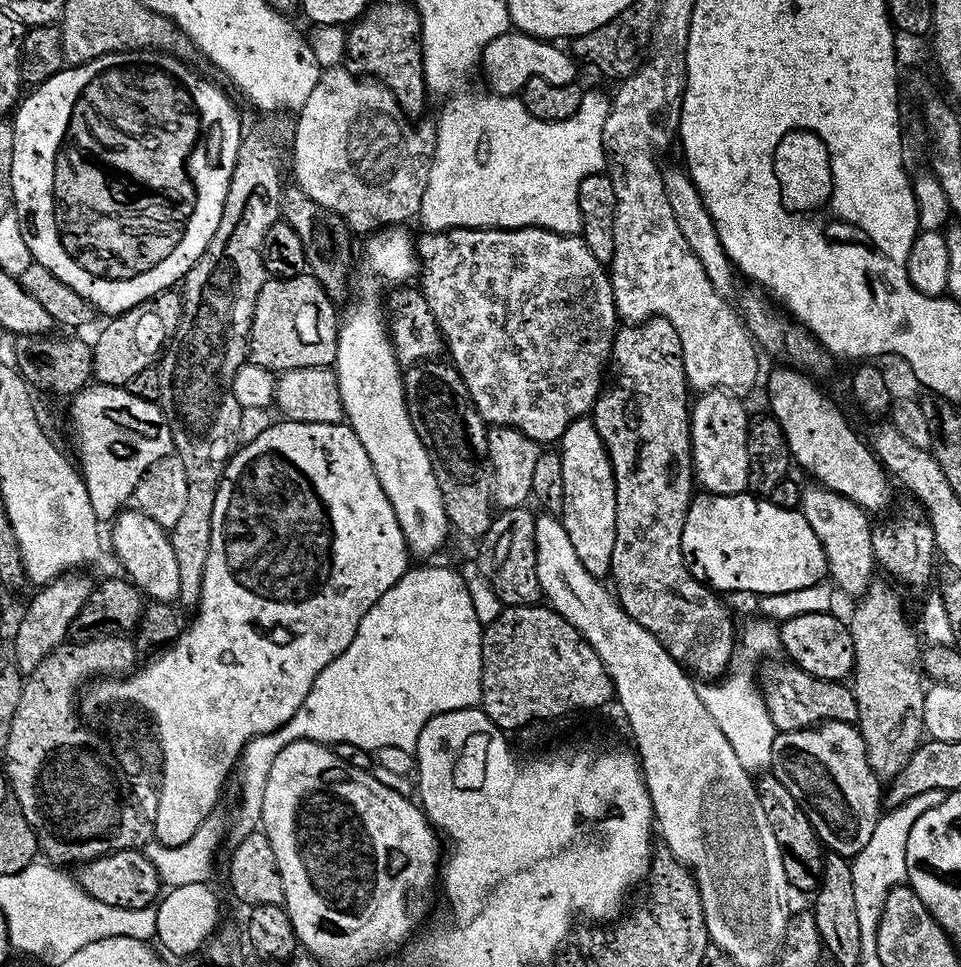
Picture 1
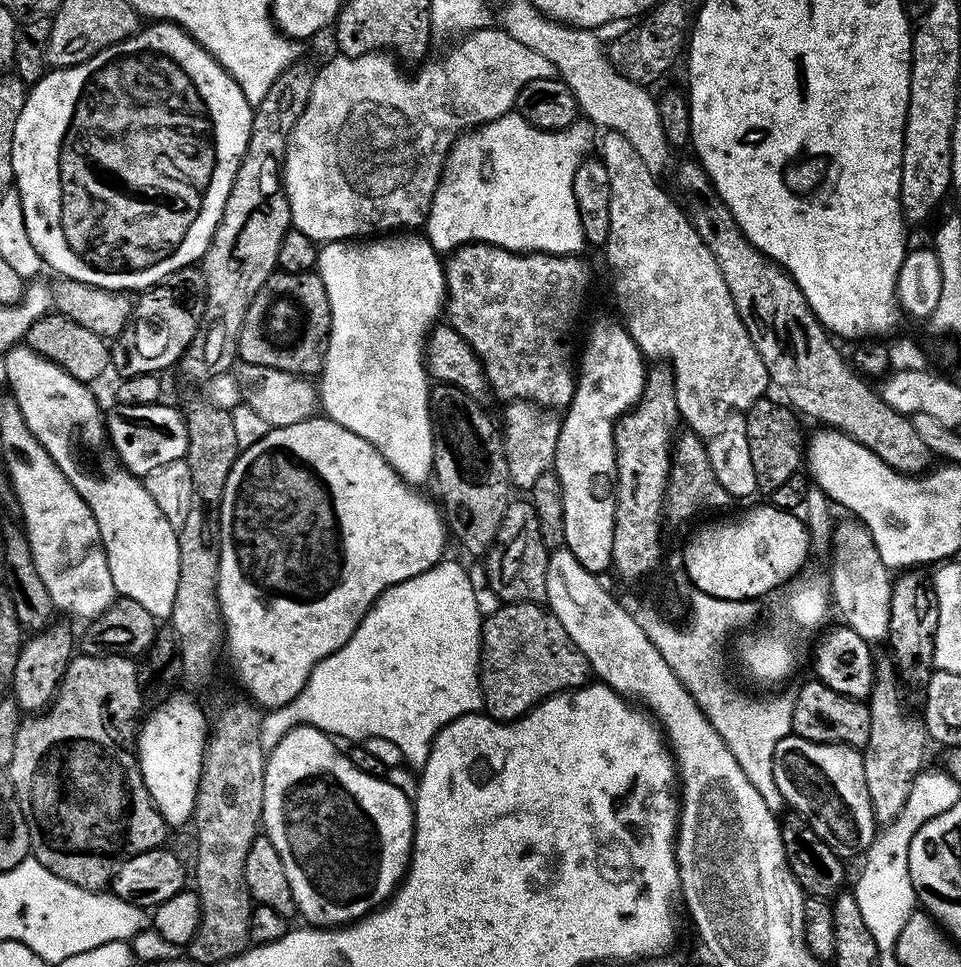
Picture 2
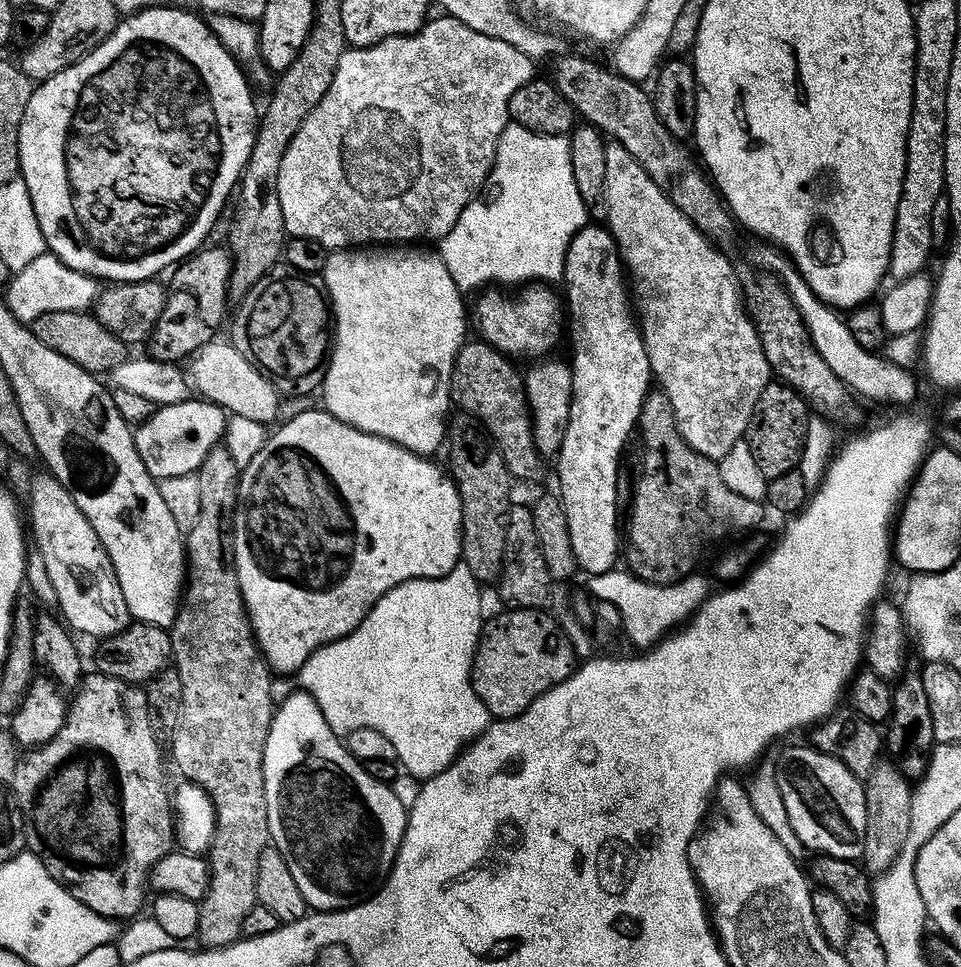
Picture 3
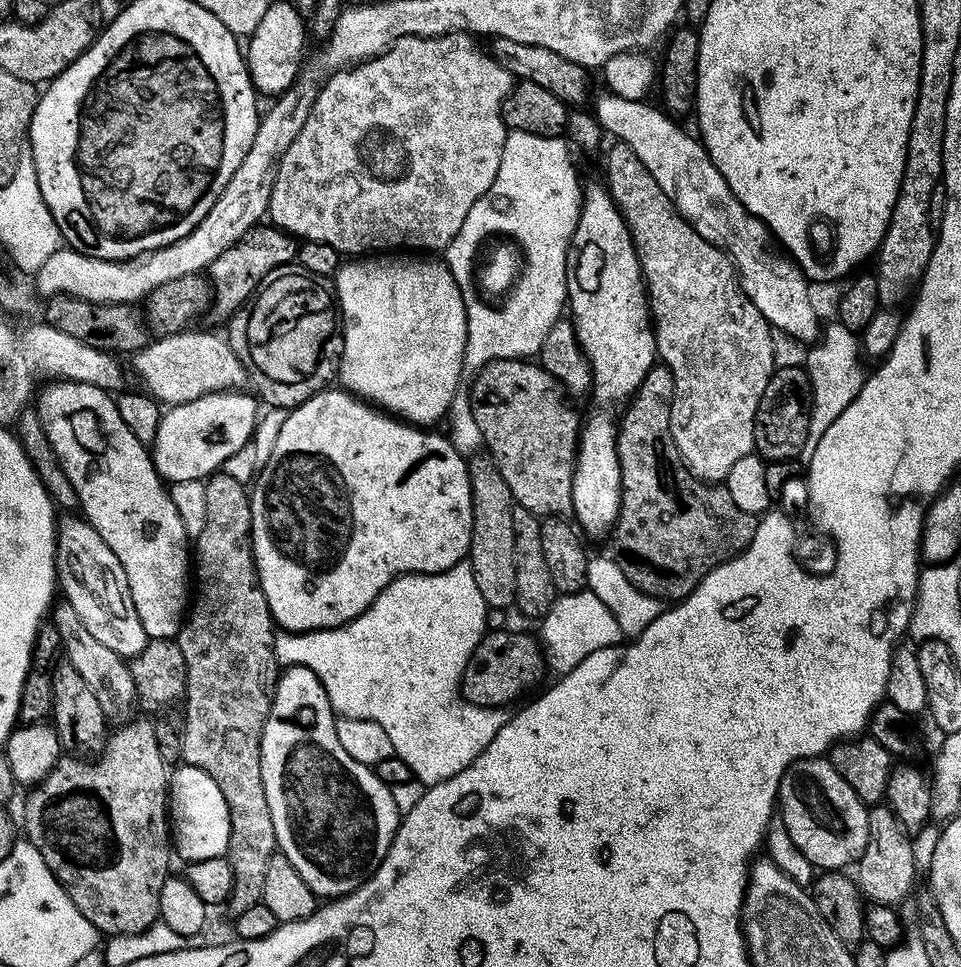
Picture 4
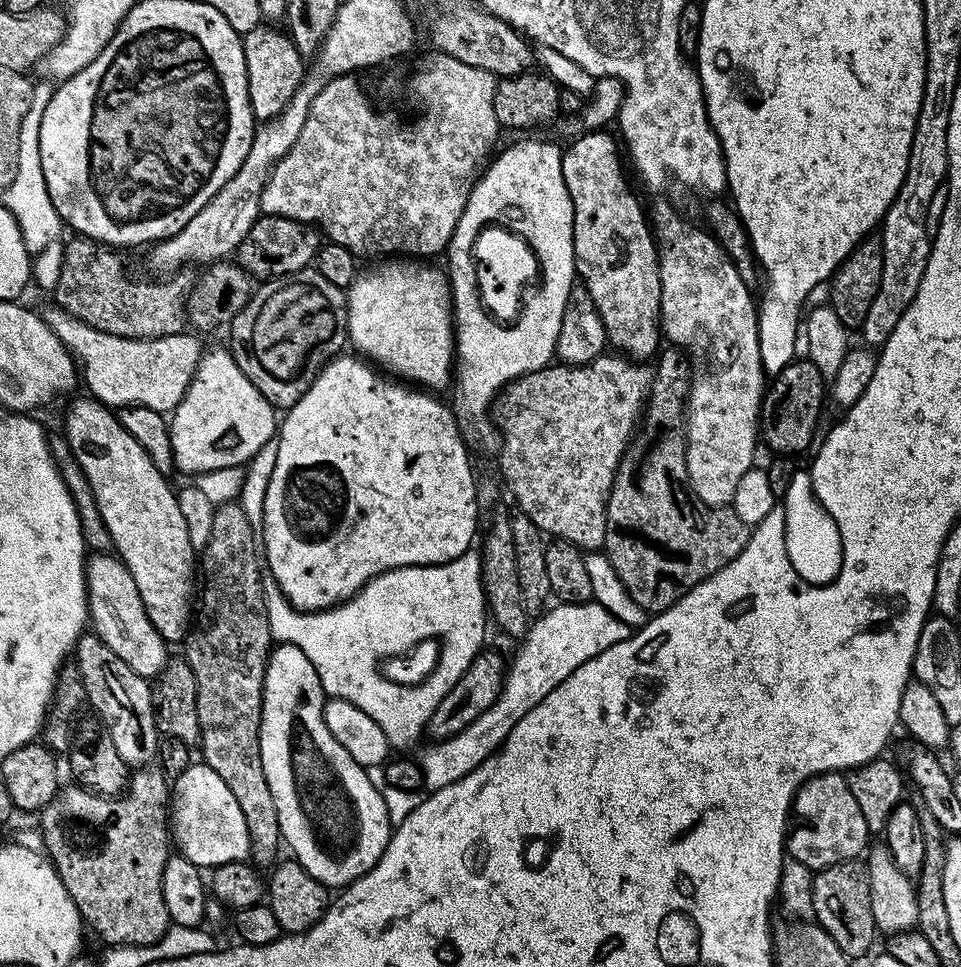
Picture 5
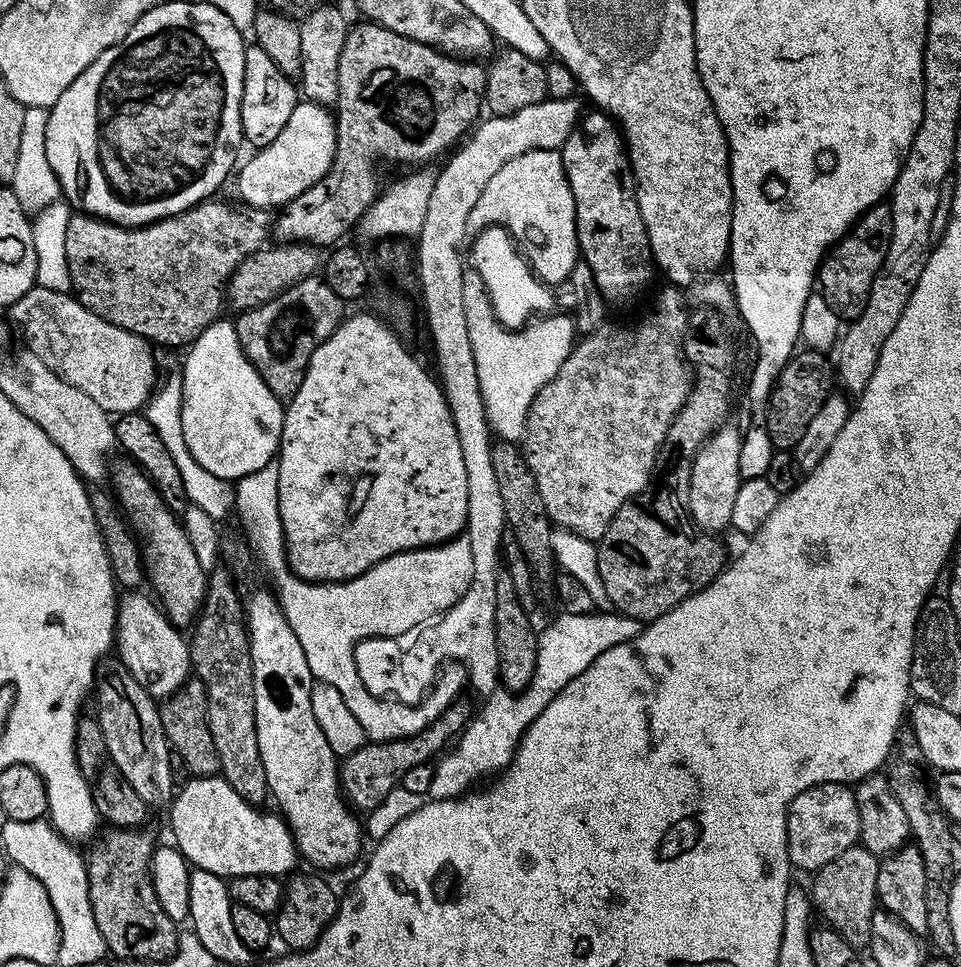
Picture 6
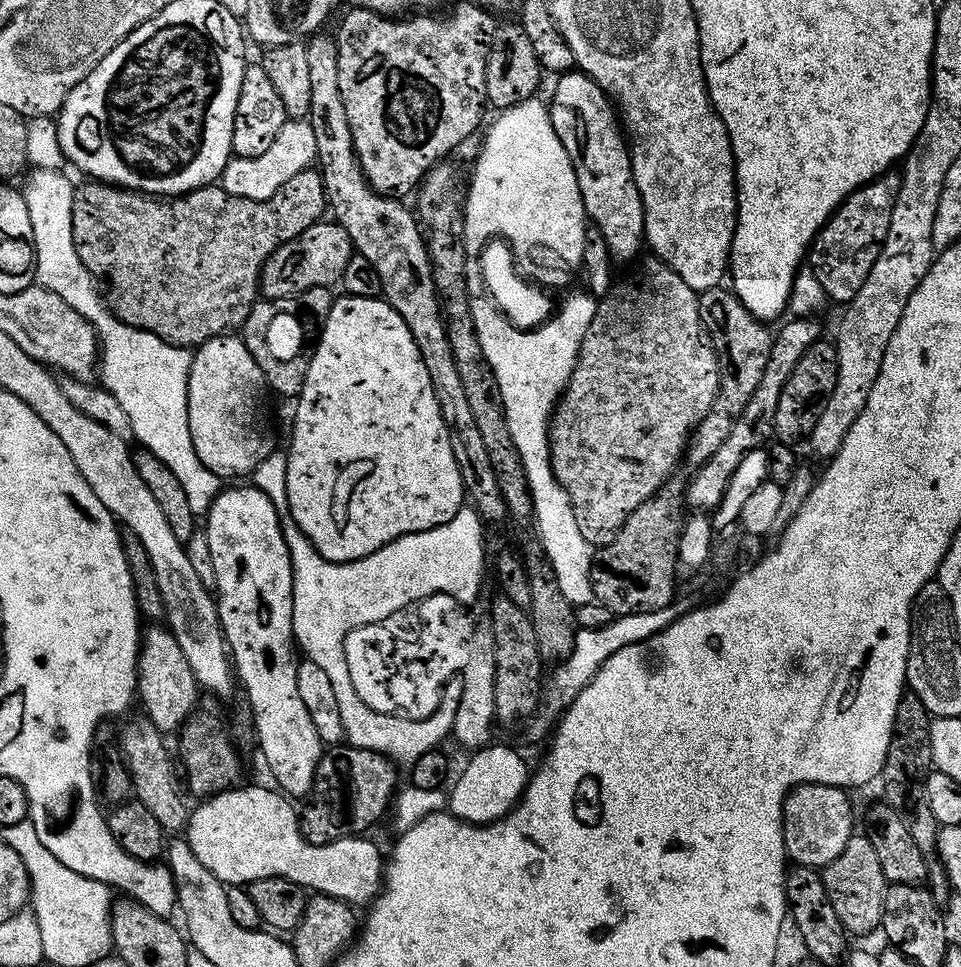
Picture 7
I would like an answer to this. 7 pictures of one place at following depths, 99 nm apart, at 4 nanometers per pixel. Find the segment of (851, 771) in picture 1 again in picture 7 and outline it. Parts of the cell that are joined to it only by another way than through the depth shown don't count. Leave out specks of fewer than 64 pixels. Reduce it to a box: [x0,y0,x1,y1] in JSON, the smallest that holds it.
[784,784,854,870]

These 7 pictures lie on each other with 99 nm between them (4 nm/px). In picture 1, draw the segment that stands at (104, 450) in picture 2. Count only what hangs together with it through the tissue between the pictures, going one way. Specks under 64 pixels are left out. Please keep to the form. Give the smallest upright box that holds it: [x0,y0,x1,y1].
[112,510,178,601]

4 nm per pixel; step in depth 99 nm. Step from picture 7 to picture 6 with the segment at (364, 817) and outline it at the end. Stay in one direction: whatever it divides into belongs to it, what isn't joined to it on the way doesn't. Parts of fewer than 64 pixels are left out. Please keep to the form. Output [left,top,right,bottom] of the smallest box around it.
[339,700,473,813]

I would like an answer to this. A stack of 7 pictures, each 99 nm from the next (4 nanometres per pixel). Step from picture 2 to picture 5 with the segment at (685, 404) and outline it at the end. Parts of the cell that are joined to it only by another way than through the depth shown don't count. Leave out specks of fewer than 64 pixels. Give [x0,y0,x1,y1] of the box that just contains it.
[650,204,766,508]

